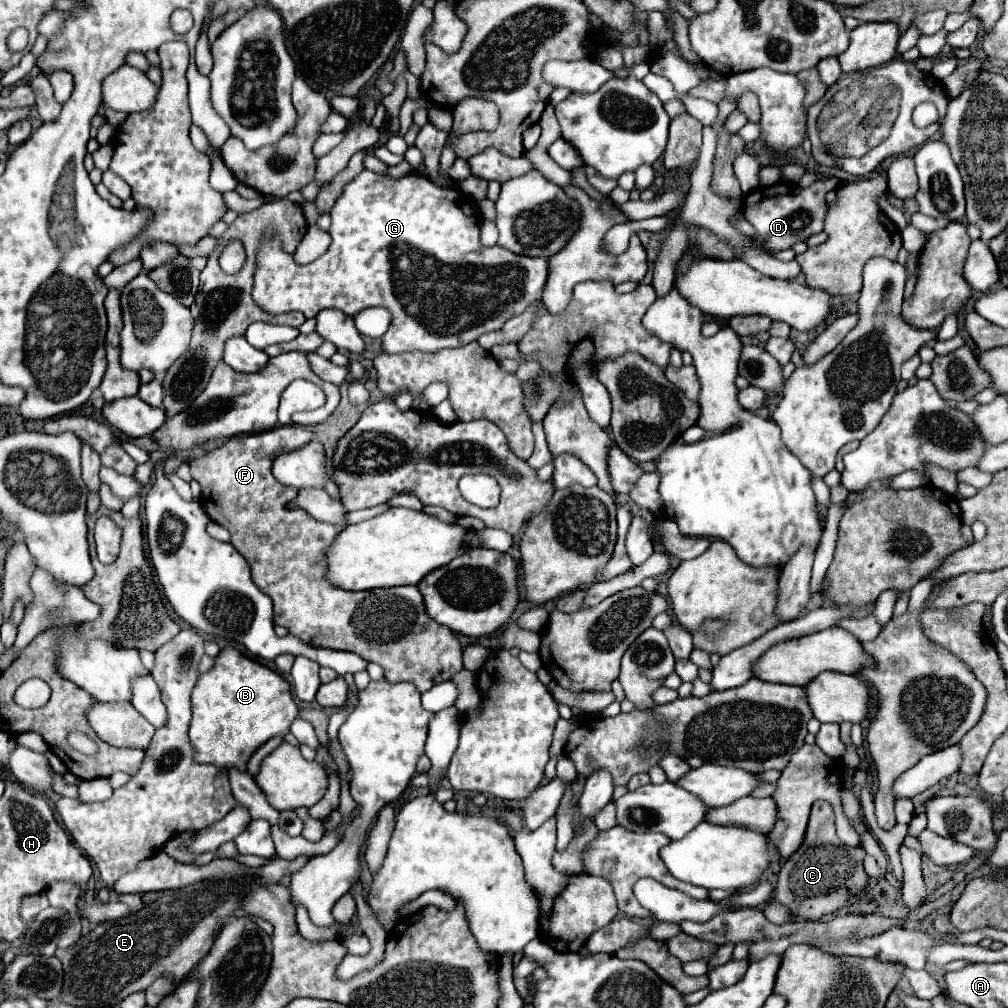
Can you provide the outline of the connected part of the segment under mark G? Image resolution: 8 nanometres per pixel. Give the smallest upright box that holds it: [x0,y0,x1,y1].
[252,171,548,353]

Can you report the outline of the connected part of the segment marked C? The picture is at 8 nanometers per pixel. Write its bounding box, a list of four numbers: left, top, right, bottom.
[774,801,870,919]

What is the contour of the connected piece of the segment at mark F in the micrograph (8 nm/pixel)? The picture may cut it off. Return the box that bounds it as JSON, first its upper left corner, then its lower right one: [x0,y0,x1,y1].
[190,425,464,693]

